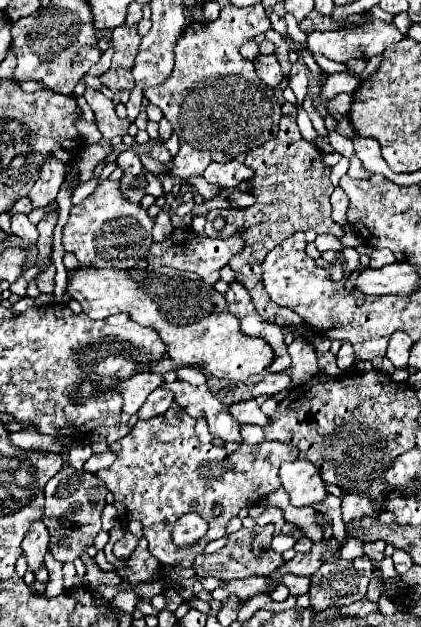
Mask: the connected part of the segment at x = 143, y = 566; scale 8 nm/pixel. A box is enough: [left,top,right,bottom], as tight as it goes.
[104,523,158,583]

